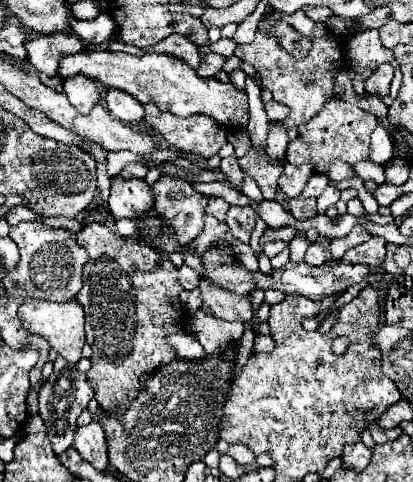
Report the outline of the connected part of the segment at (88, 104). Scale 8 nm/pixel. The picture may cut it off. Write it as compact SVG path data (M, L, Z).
M74 75L62 81L64 93L68 95L70 103L80 111L80 113L90 113L94 105L100 103L100 91L94 79L86 75Z

